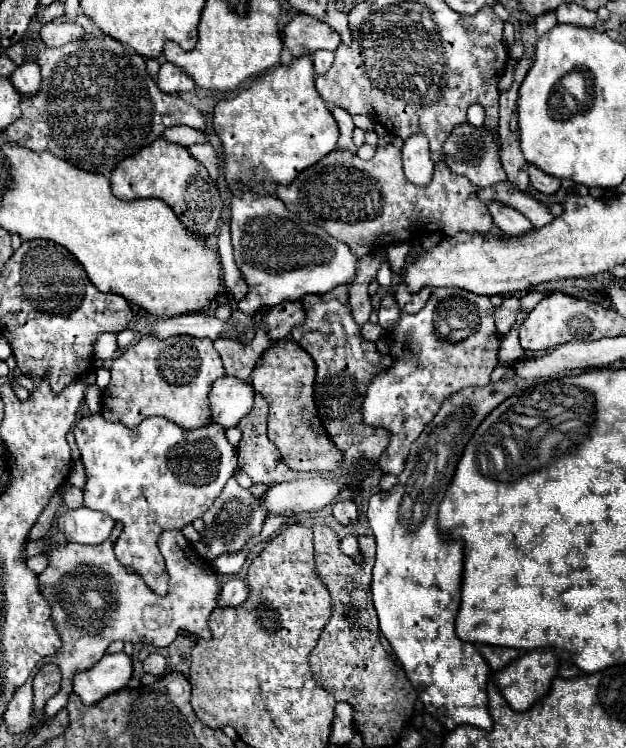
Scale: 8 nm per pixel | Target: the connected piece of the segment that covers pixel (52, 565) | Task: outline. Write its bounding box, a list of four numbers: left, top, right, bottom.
[5,522,221,732]

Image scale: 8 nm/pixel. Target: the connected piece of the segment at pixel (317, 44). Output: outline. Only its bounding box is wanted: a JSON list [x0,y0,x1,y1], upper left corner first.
[283,12,341,56]

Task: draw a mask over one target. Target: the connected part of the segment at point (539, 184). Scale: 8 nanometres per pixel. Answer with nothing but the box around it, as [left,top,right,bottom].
[529,166,561,194]

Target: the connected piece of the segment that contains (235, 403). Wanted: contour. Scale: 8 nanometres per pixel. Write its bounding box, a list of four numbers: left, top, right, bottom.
[209,378,253,428]

